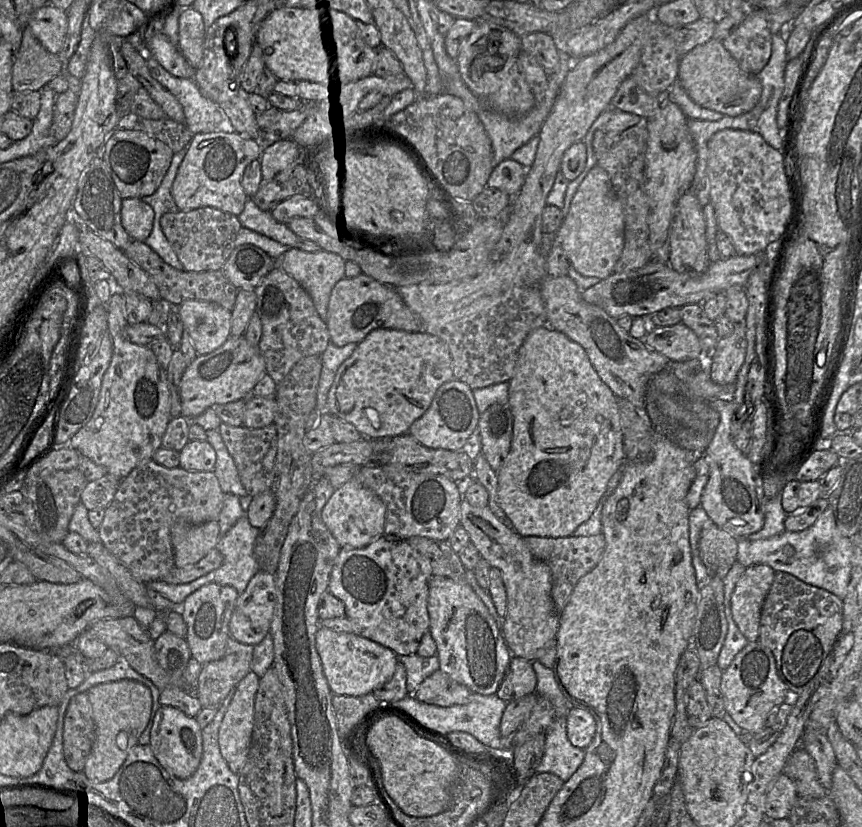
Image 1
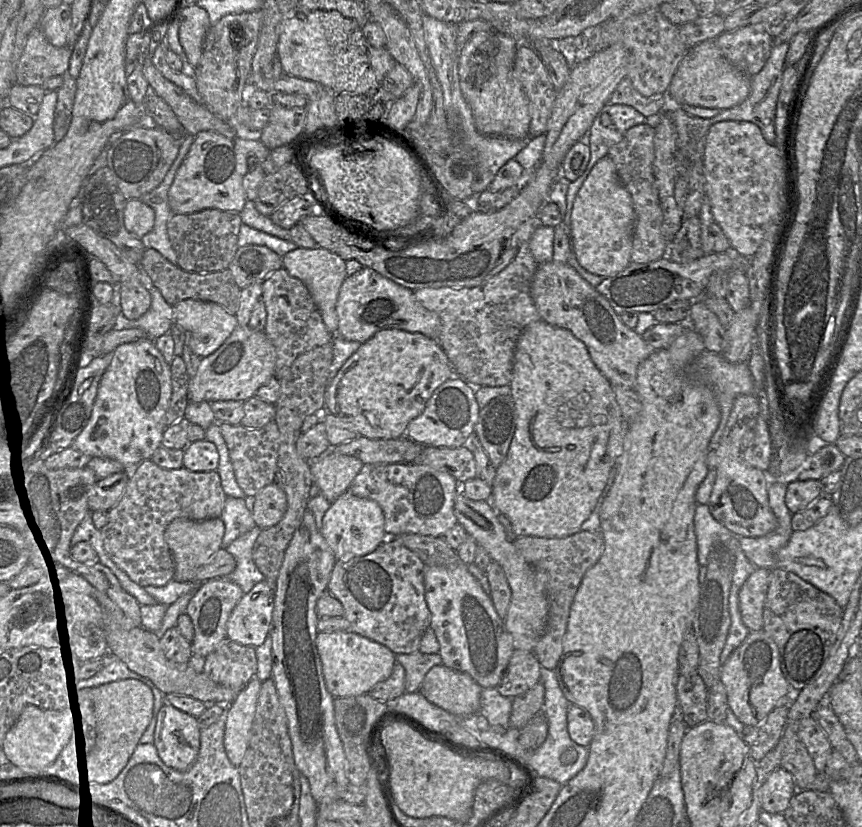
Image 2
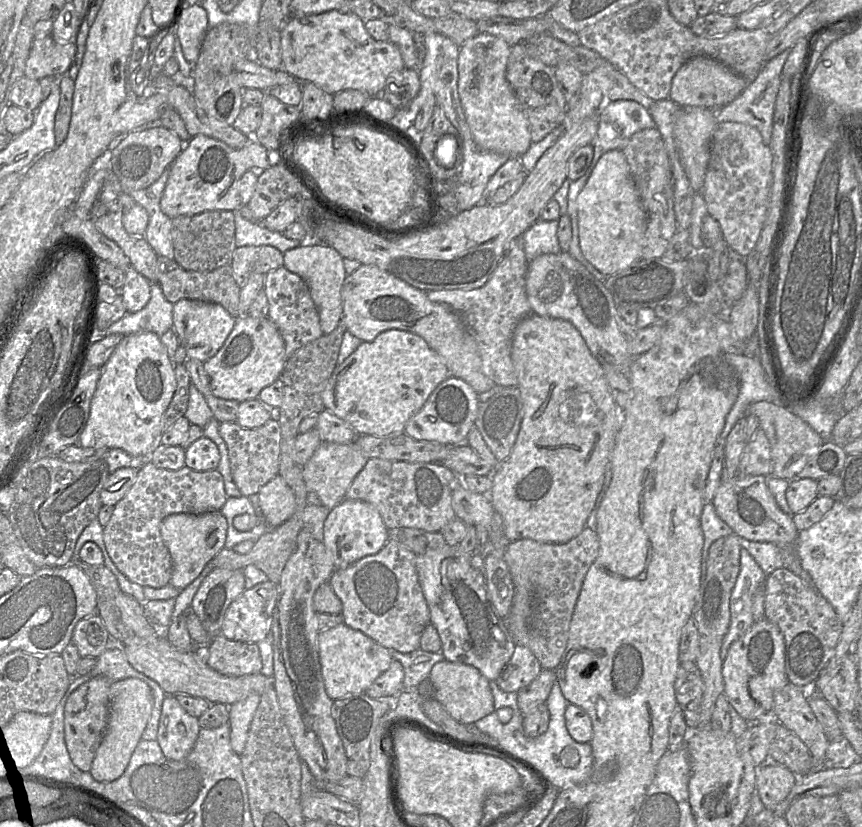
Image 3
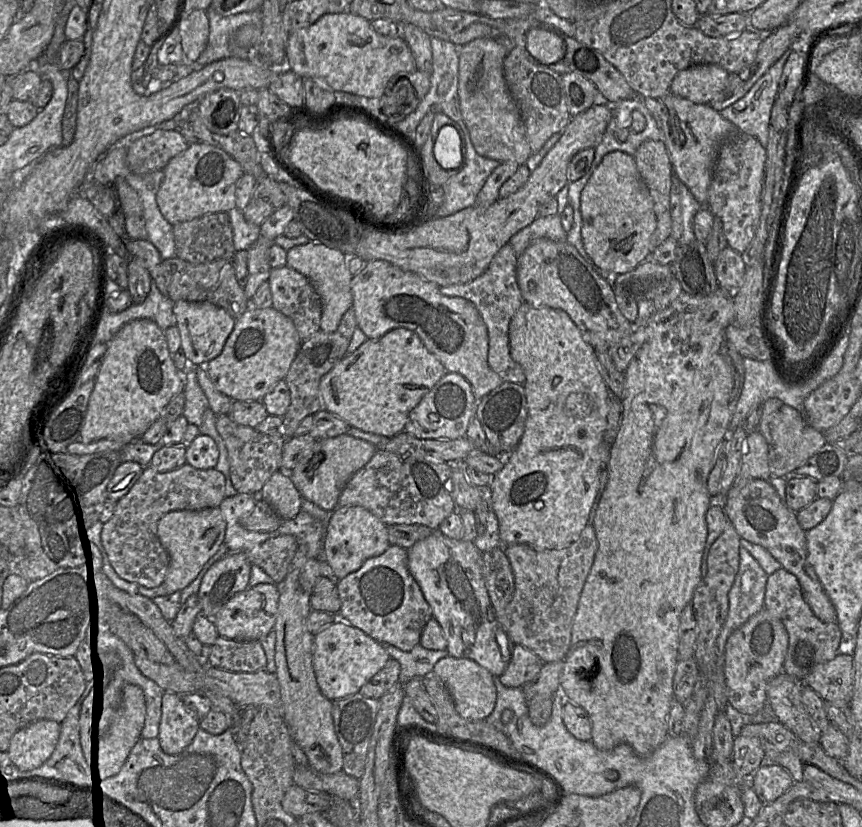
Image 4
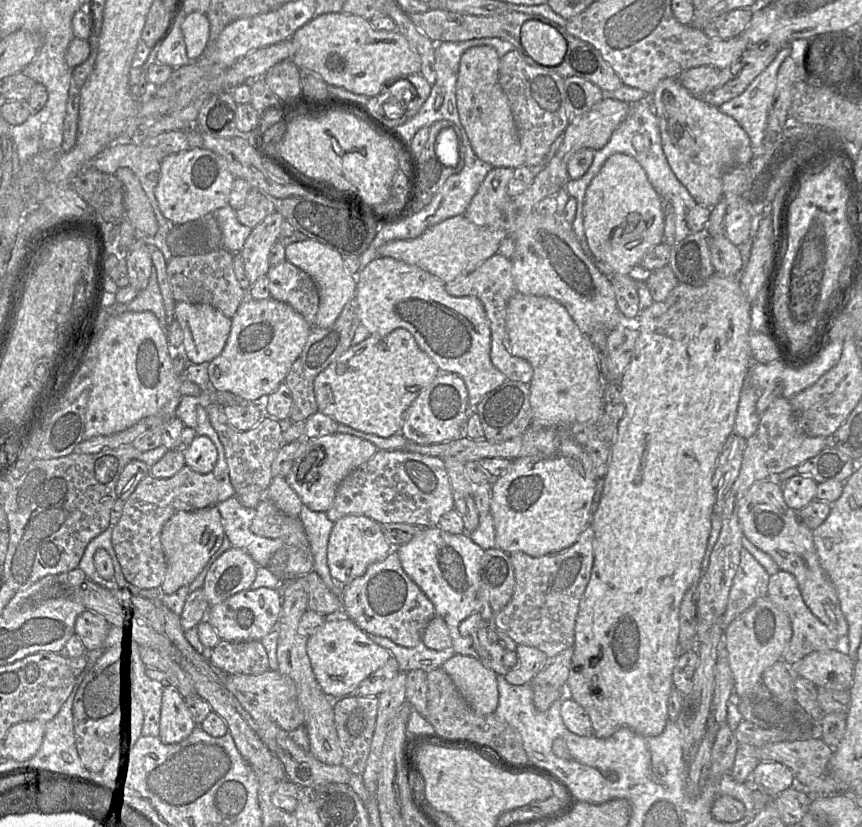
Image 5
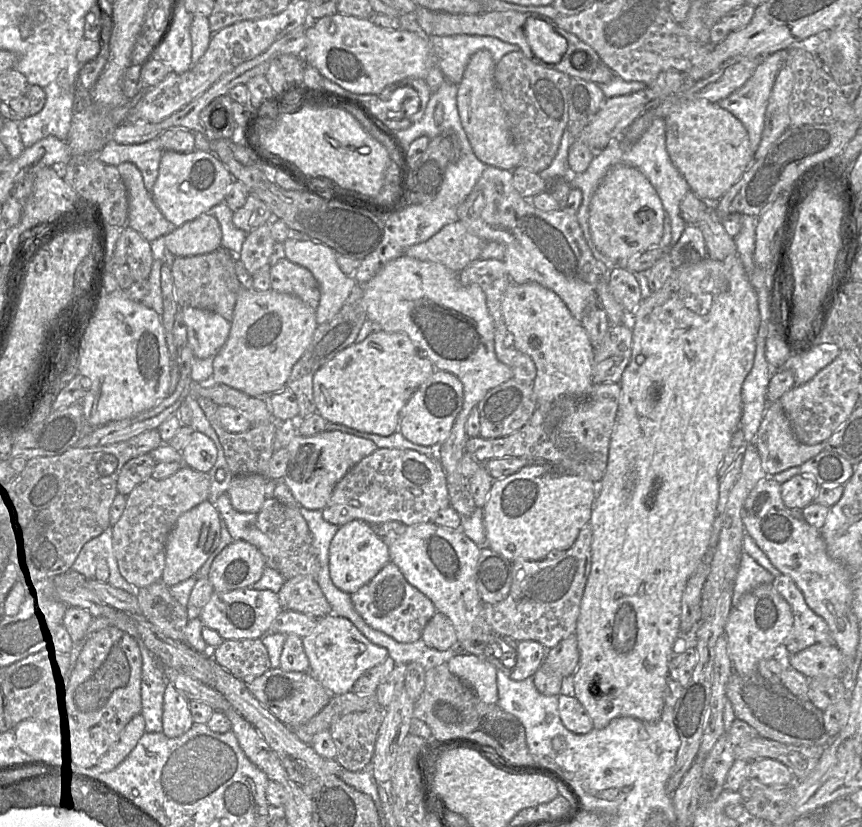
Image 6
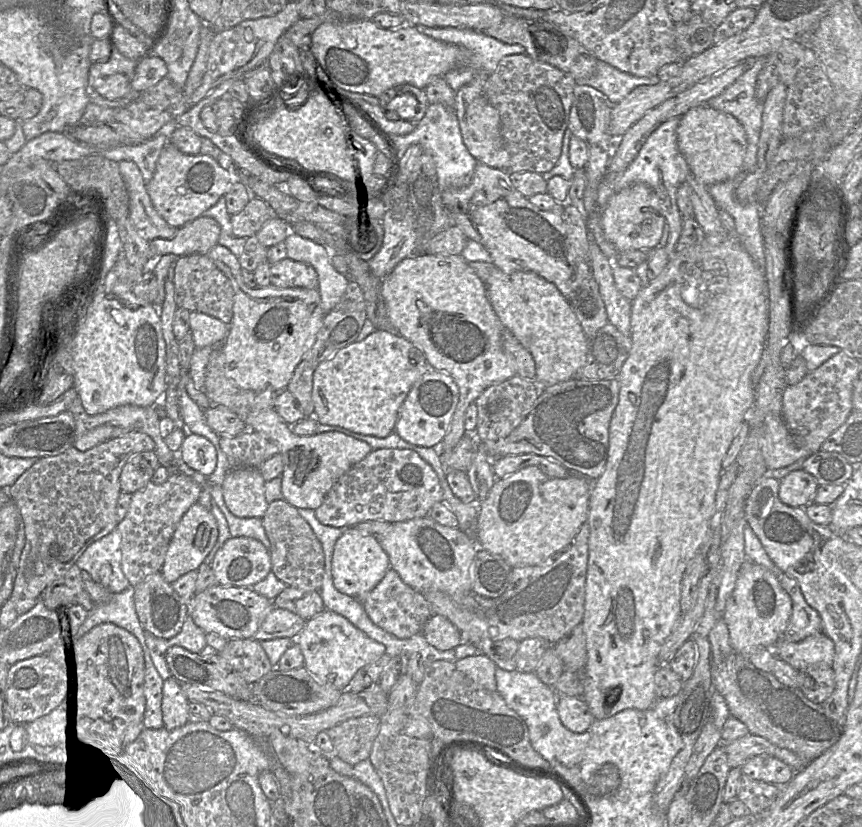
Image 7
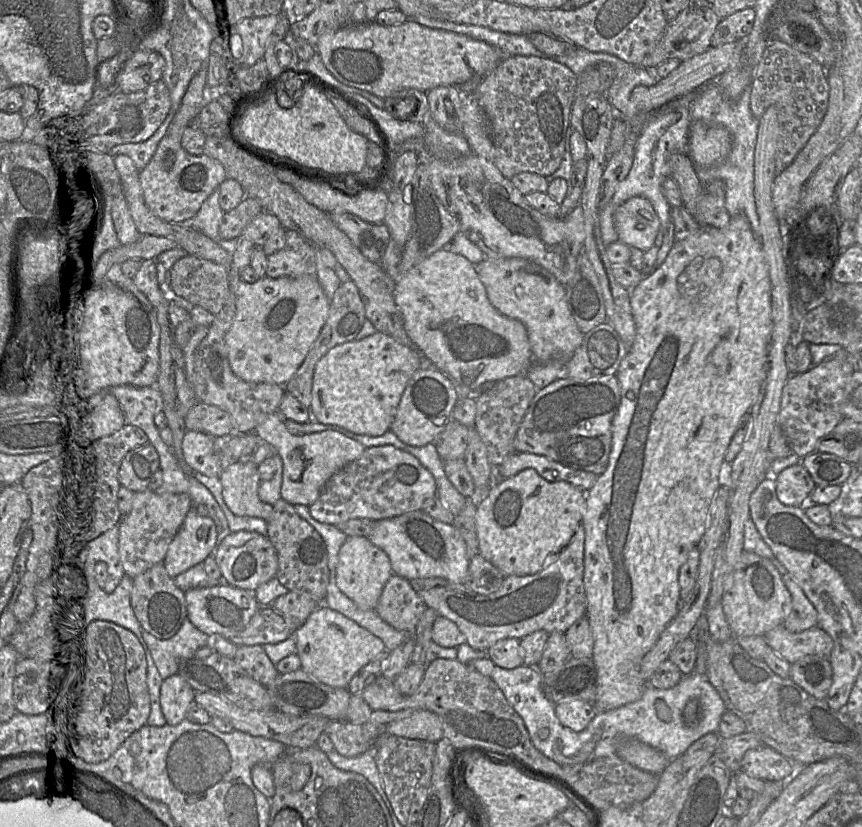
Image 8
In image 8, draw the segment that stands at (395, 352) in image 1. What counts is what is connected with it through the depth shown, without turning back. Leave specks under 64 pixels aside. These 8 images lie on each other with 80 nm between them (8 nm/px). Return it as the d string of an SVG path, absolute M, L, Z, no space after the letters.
M376 332L361 341L347 342L332 348L316 364L312 385L311 412L324 425L343 428L353 434L378 437L390 431L405 388L424 365L431 365L415 347L407 347L392 337Z

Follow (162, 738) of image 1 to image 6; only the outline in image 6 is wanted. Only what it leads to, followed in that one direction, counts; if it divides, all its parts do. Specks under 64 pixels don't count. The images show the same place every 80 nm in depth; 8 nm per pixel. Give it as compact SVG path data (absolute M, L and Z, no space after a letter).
M168 682L164 692L162 725L168 738L186 733L194 724L189 709L189 700Z

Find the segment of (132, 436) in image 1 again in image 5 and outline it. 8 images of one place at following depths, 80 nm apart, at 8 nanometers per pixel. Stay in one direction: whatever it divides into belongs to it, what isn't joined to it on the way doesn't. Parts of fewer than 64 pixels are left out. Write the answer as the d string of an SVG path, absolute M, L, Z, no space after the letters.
M150 311L110 316L97 345L98 355L89 389L83 440L121 432L141 419L156 414L176 393L180 393L182 385L181 376L176 375L172 366L167 334Z

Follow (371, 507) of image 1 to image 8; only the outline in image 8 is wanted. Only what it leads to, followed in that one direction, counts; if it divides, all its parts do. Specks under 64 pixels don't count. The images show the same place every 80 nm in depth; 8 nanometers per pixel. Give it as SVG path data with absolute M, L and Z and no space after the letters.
M349 536L338 553L336 585L338 589L362 610L374 610L383 588L393 575L386 553L365 536Z

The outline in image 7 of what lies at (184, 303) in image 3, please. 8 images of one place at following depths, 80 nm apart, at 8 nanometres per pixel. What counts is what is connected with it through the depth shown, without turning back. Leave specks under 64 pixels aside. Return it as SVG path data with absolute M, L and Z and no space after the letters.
M190 312L190 331L197 348L223 343L229 333L229 325L201 312Z

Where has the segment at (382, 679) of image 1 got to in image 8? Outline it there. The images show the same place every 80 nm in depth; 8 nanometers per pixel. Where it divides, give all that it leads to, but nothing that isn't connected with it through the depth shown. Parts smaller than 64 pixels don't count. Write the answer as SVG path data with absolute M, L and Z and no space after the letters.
M324 603L293 632L301 669L316 681L333 688L345 688L352 677L370 661L386 654L381 639Z

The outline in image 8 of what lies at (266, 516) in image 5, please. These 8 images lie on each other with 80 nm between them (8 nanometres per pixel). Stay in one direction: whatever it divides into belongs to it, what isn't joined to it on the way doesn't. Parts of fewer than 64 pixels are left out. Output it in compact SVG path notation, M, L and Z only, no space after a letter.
M283 499L273 505L273 515L267 522L267 537L278 557L276 578L288 591L308 593L318 603L323 603L329 582L327 549L322 537L302 519L294 506Z

